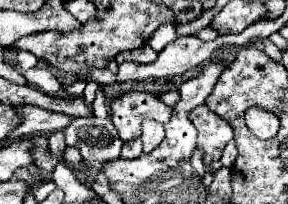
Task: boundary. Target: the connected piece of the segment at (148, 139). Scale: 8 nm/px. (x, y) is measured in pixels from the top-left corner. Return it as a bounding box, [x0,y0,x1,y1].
[142,119,164,153]

